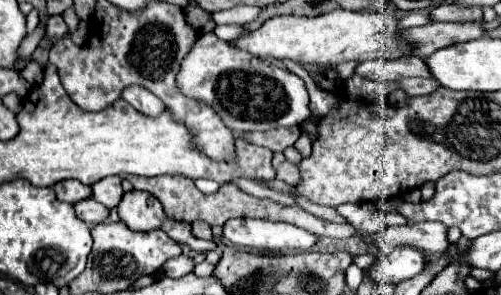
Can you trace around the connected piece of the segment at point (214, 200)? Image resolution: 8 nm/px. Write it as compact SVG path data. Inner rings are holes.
M129 175L127 179L133 183L135 189L141 189L141 191L147 191L147 193L155 195L163 203L165 213L171 219L185 221L185 223L193 223L197 219L203 219L211 227L215 227L215 225L225 225L233 217L257 217L257 219L263 217L263 219L293 223L297 227L303 227L303 229L307 229L307 231L311 231L315 235L323 235L323 237L337 237L337 239L361 237L361 231L355 229L351 223L331 223L331 221L313 217L311 213L307 213L299 205L281 205L281 203L275 203L271 199L257 199L257 197L253 197L249 193L243 193L235 183L225 183L225 185L221 185L221 189L217 193L205 195L195 187L193 179L183 177L183 175L161 175L161 177L141 177L141 179L135 177L135 175Z

